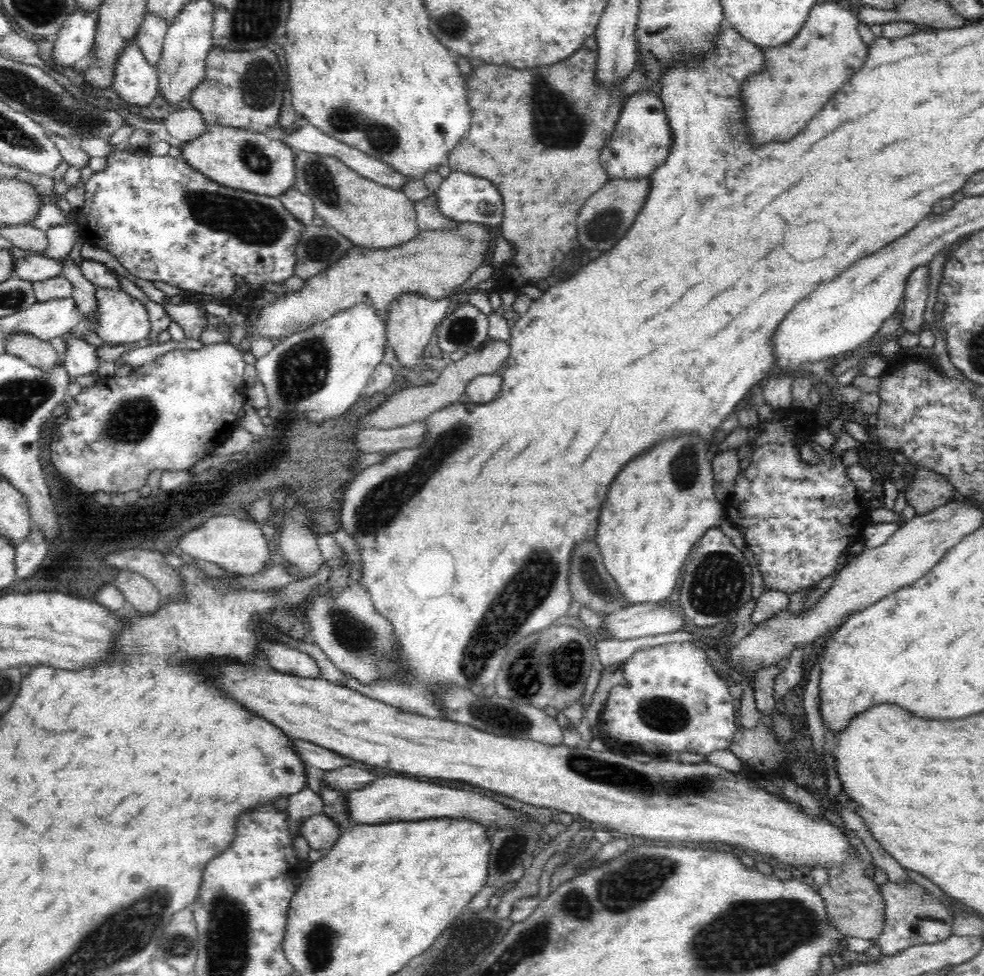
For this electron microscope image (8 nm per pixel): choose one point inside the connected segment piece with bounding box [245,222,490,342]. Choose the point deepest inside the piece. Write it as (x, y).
(433, 263)

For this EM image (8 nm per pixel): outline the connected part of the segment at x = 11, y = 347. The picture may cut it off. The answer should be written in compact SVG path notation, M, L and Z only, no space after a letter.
M16 331L6 334L3 348L6 353L18 356L26 363L42 369L53 369L62 363L62 355L58 354L48 341L43 341L30 333Z

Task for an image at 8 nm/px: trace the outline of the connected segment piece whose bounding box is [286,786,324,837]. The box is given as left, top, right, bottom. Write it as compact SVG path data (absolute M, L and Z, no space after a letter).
M307 786L300 790L297 794L292 794L288 801L287 807L287 823L289 831L296 837L298 826L302 824L306 818L320 814L324 810L322 797L318 793L314 793Z

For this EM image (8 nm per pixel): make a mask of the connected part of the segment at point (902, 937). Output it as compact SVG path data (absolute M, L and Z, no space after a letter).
M911 880L902 884L888 881L878 889L885 903L885 926L876 944L883 956L894 957L894 954L902 953L902 950L919 945L936 944L952 936L955 914L939 899L926 893L918 883Z

